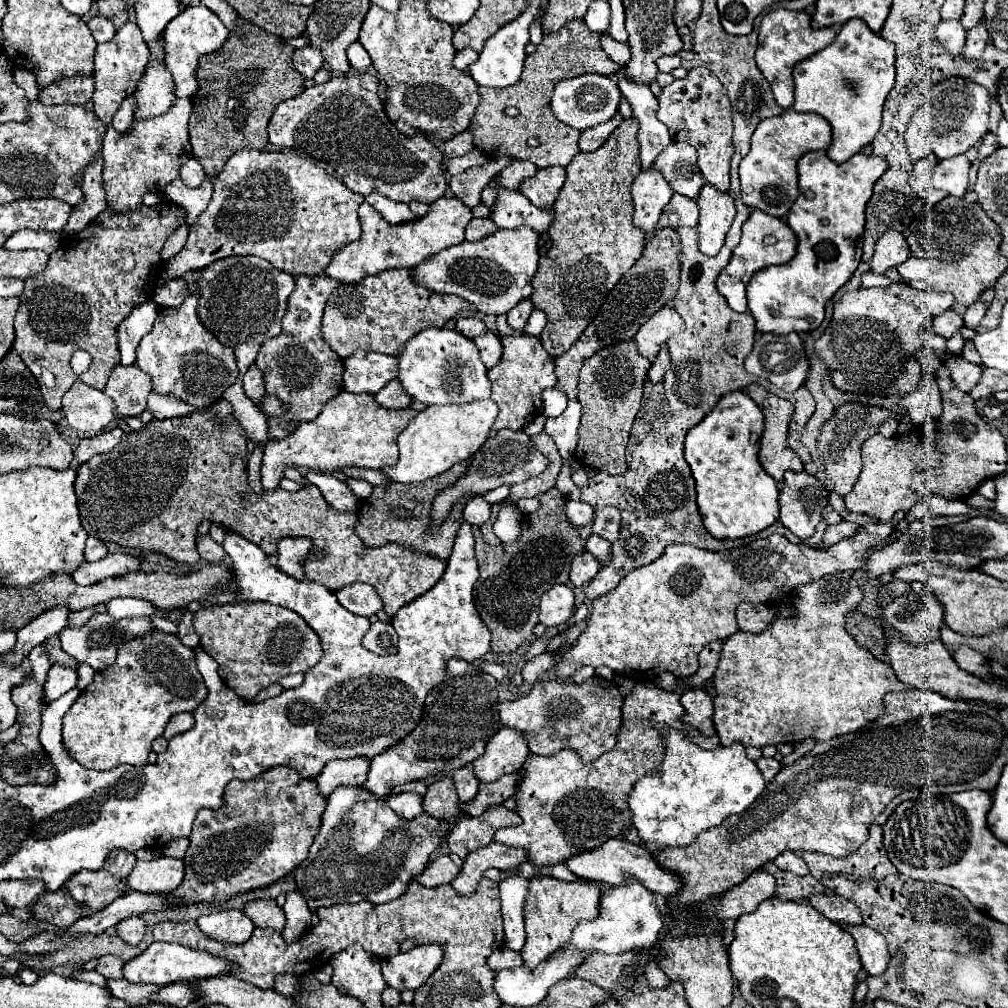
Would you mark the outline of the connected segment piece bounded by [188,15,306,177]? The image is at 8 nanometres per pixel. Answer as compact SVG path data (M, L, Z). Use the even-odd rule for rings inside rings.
M238 15L240 29L214 53L200 59L200 89L192 99L194 115L188 123L192 155L202 163L208 177L216 177L226 161L240 149L268 147L268 121L278 103L304 91L306 77L294 69L294 47L280 37L262 31ZM198 115L202 119L198 119Z

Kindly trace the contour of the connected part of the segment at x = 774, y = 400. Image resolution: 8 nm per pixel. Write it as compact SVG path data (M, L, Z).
M750 385L746 389L746 393L756 401L756 405L762 409L764 413L764 433L762 433L762 439L760 439L760 451L758 451L758 457L760 457L760 463L762 467L776 479L776 481L782 481L784 479L784 473L788 469L792 471L802 471L804 465L800 461L800 457L788 447L788 427L790 427L790 419L794 415L794 407L790 401L784 401L772 393L768 393L762 385Z

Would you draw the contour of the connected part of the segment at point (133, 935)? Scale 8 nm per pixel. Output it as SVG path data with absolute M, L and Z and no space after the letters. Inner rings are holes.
M134 915L134 917L126 917L126 919L122 919L114 929L116 929L118 937L122 937L126 943L136 945L136 943L142 941L146 925L144 925L144 919L142 919L142 917Z

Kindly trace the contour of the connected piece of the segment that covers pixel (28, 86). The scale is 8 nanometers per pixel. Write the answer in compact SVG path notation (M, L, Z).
M17 67L14 70L13 77L16 84L25 90L26 96L30 101L38 101L36 79L31 71Z

